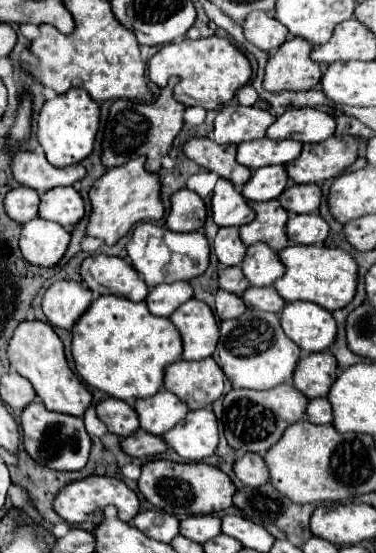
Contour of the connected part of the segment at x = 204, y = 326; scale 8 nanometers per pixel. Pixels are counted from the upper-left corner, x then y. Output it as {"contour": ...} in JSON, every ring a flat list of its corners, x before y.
{"contour":[[191,298,183,306,179,306,175,314,171,314,171,322,181,332,185,360,203,360,215,352,219,326,215,314,205,302]]}

